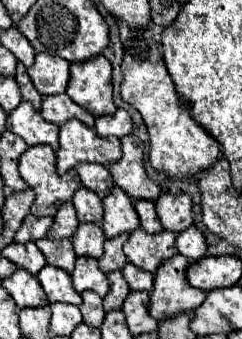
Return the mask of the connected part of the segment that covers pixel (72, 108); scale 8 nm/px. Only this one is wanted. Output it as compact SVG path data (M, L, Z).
M65 93L45 97L43 107L41 107L41 115L45 121L55 123L55 125L61 125L63 121L69 121L69 119L79 119L87 127L95 125L95 117L89 111L85 111L83 107L79 107L77 103L73 103L69 99L69 95L65 95Z

